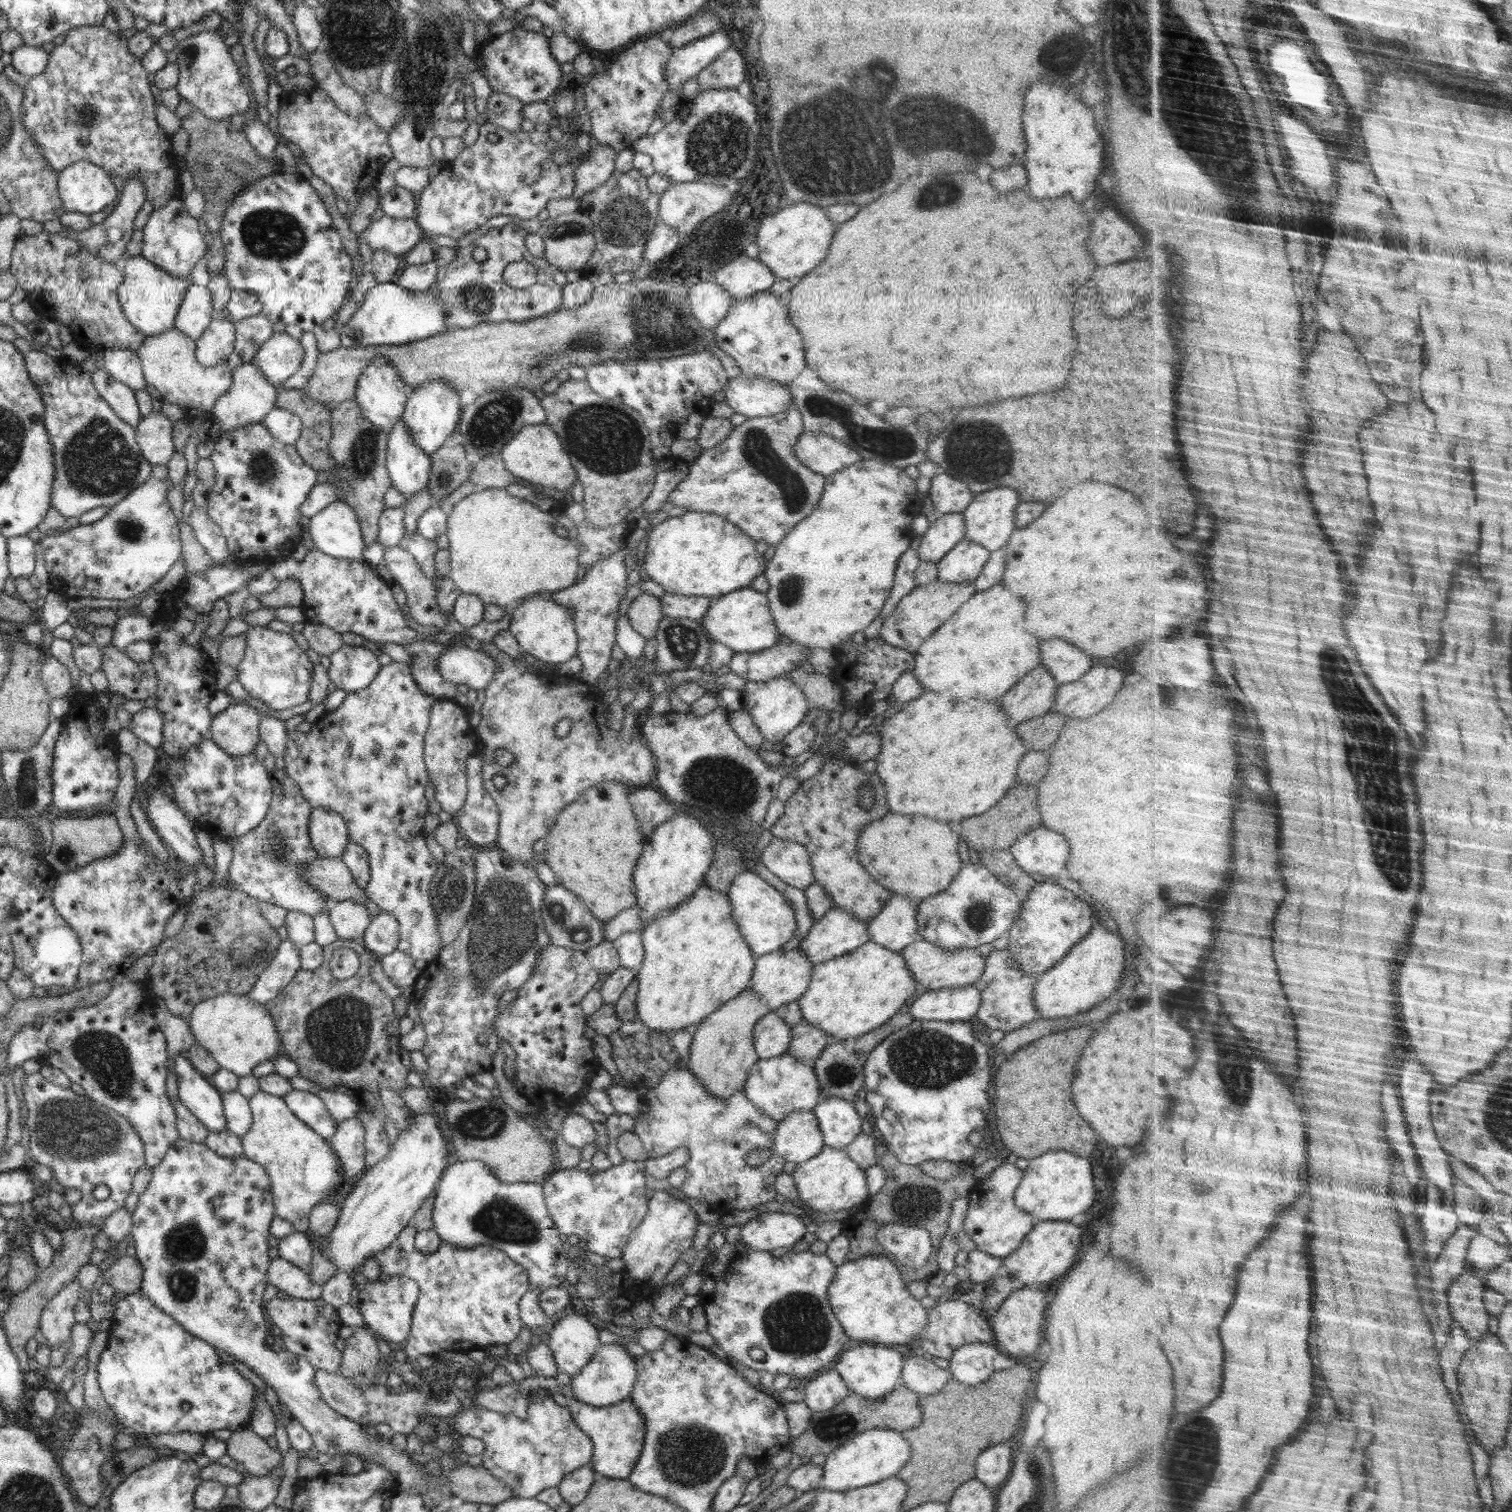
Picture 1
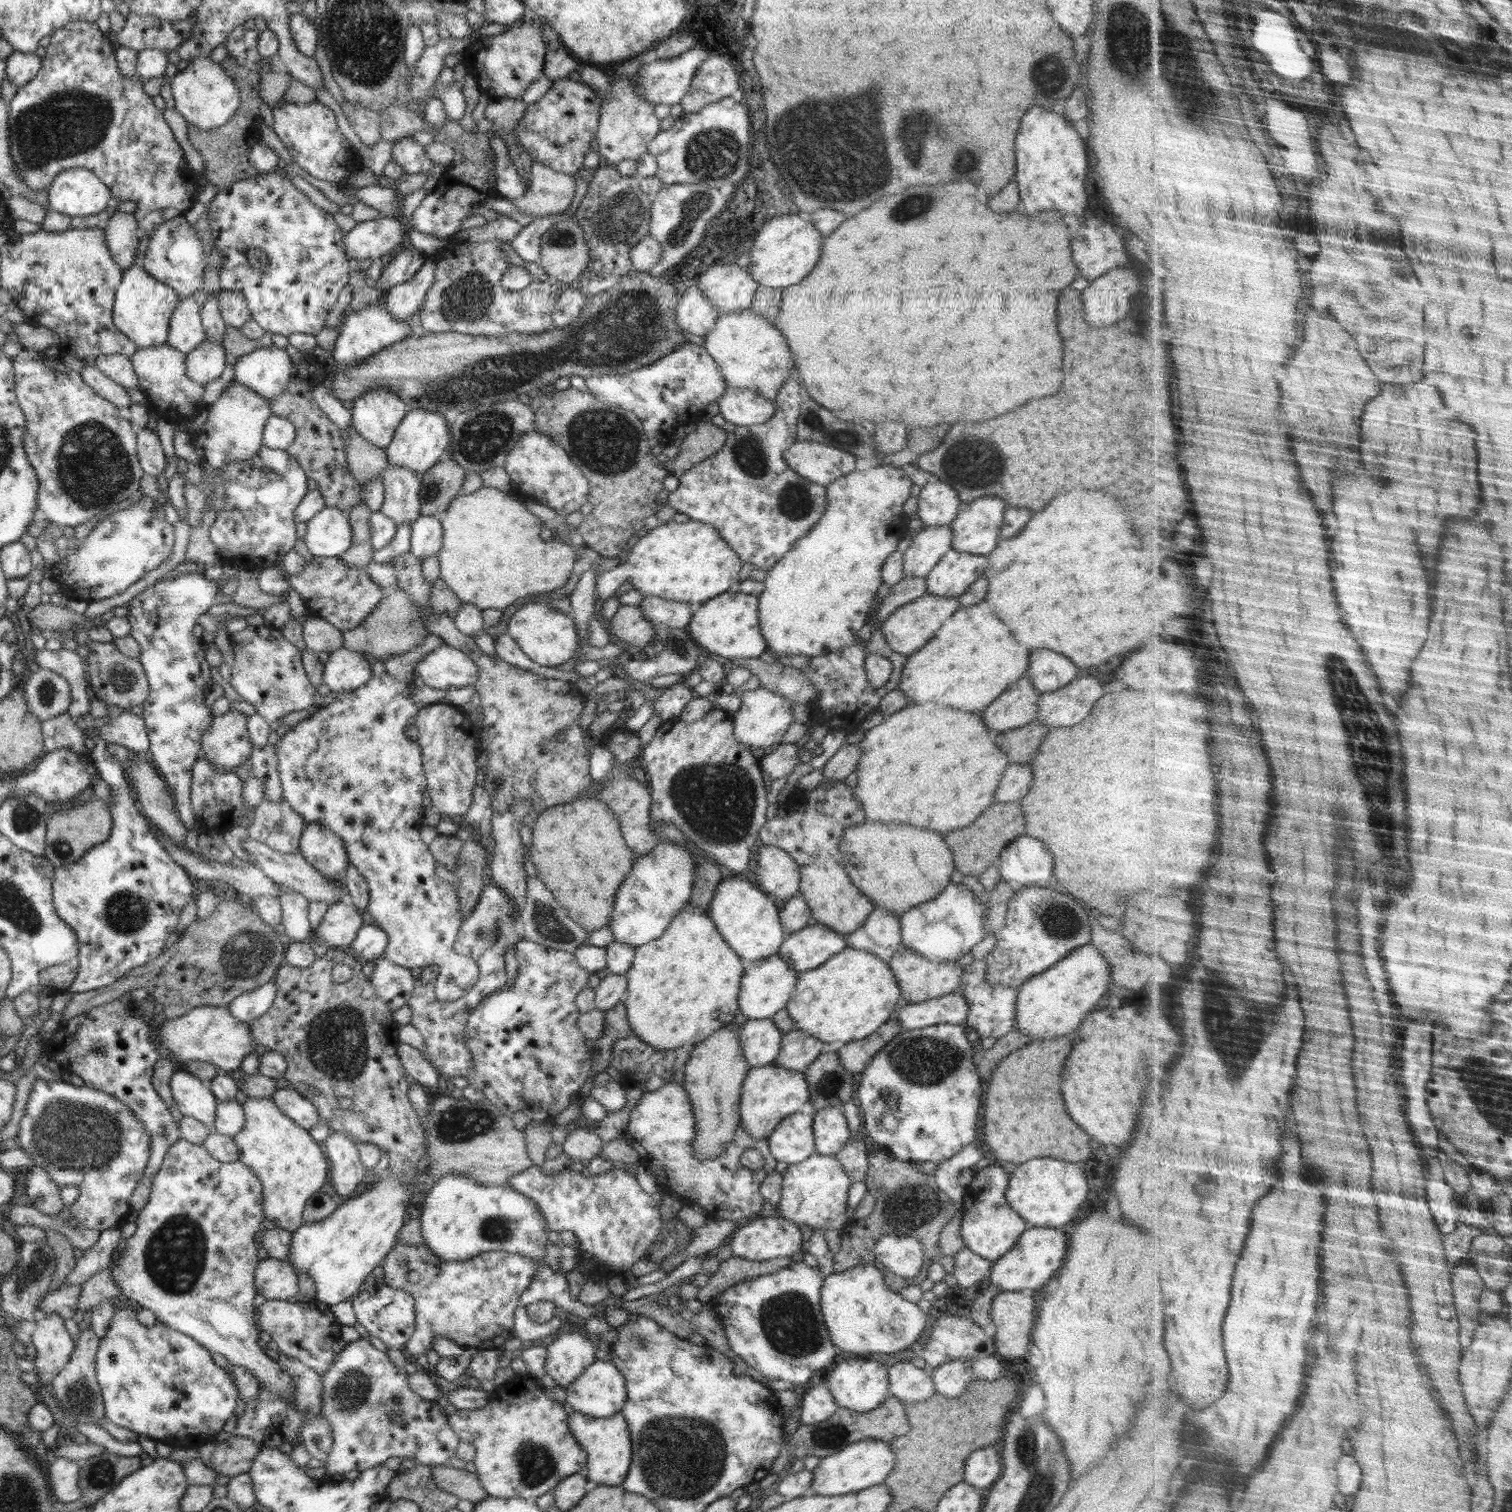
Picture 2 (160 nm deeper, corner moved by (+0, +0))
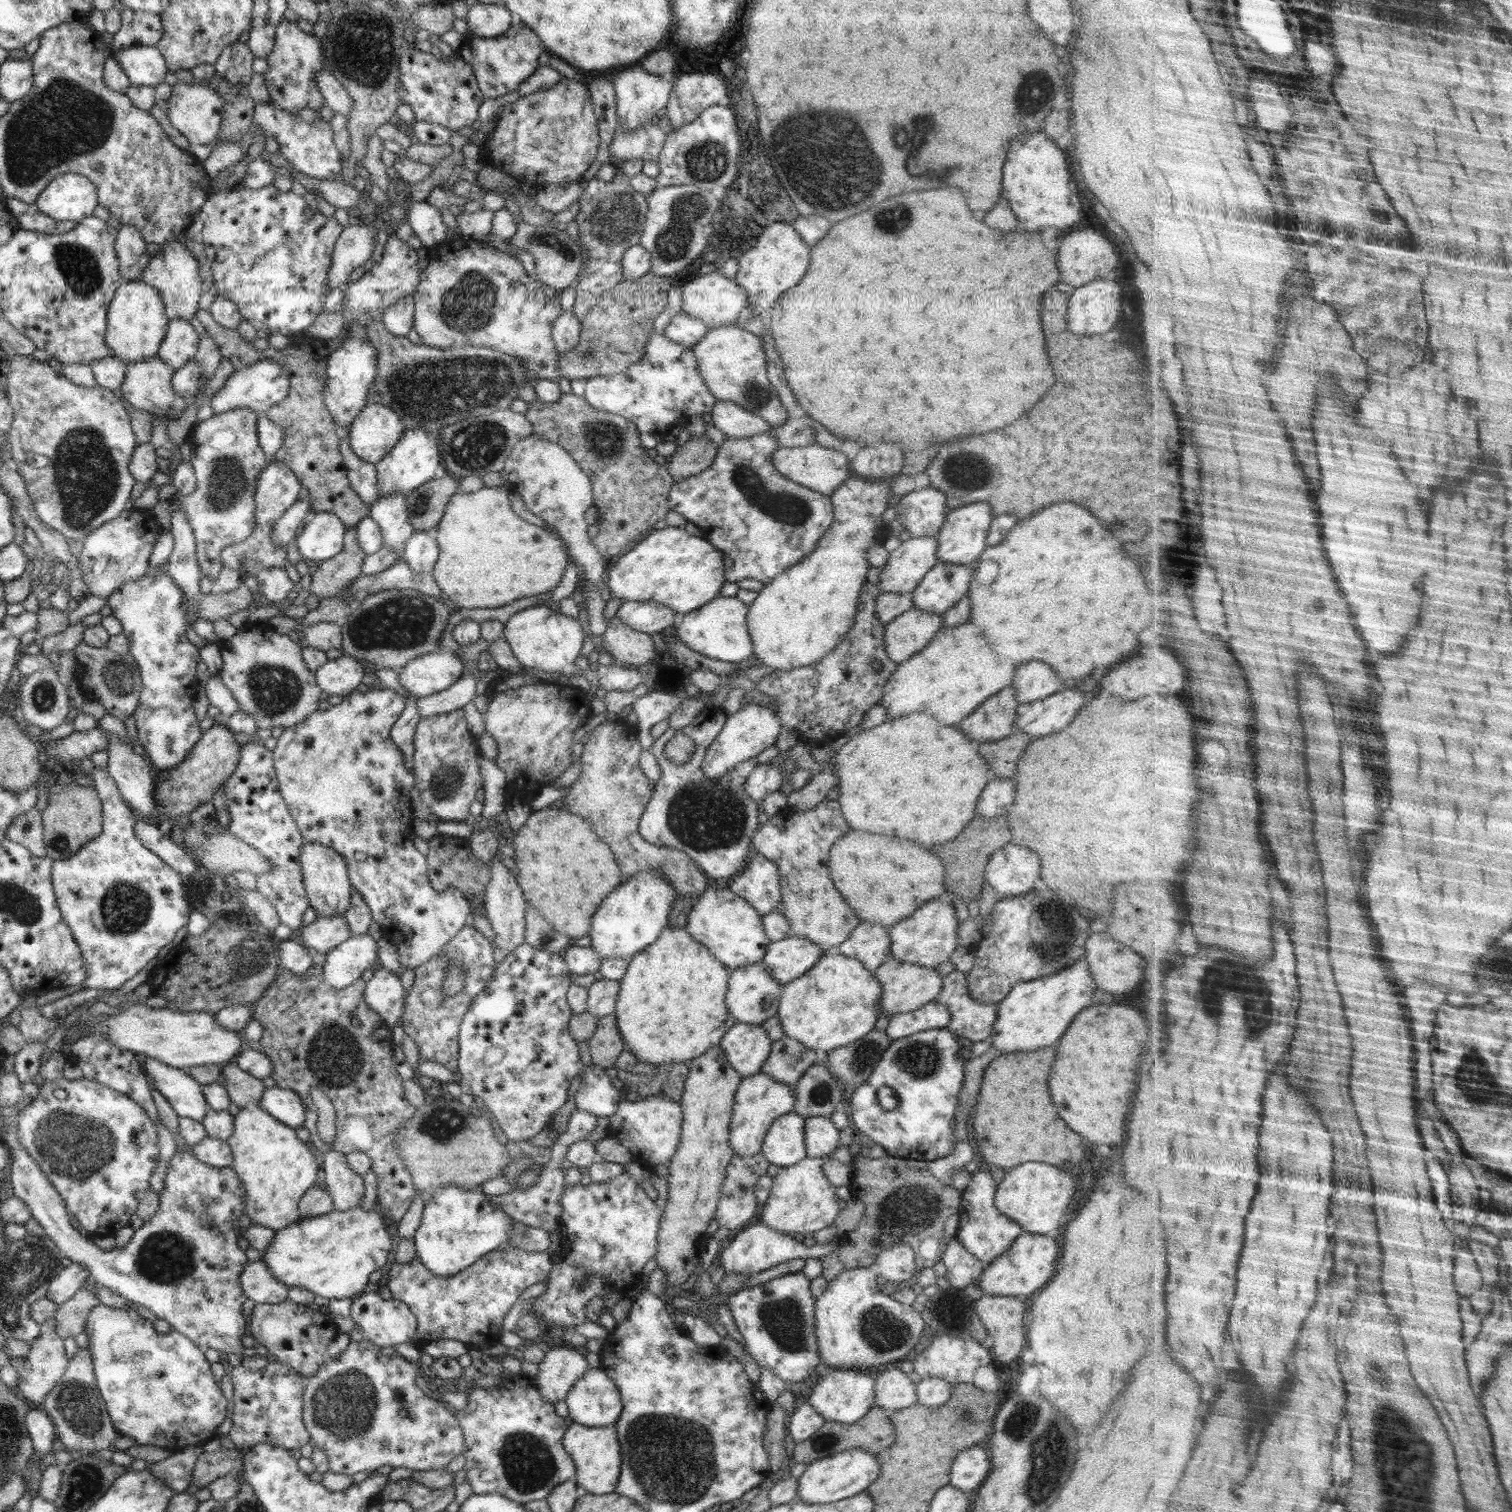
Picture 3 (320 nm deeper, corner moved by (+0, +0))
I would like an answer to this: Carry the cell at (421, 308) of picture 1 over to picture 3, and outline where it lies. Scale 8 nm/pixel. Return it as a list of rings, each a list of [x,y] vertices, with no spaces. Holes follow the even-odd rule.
[[[350,333],[343,334],[340,348],[330,354],[326,374],[328,380],[324,388],[324,404],[332,415],[333,421],[342,429],[349,426],[358,413],[367,405],[367,395],[376,375],[378,351],[374,349],[372,341],[354,338]]]

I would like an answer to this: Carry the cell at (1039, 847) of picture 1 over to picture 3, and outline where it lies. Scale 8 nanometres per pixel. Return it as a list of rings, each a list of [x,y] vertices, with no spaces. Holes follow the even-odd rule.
[[[1013,843],[992,854],[985,863],[983,878],[1002,899],[1046,886],[1040,878],[1040,858],[1032,850]]]

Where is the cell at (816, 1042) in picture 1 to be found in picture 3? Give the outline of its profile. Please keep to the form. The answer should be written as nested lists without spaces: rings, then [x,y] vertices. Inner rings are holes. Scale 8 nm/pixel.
[[[784,1036],[772,1043],[768,1060],[760,1071],[769,1074],[770,1078],[778,1082],[795,1087],[806,1070],[815,1065],[816,1058],[815,1050],[794,1038]]]

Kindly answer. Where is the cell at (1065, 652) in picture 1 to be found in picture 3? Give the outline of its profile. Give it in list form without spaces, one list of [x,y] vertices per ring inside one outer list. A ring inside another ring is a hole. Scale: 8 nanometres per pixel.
[[[1046,662],[1020,664],[1010,684],[1019,703],[1048,698],[1051,694],[1062,691],[1066,685],[1067,683]]]

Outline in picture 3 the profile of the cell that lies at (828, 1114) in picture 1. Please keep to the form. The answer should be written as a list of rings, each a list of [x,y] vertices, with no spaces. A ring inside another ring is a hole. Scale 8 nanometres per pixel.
[[[817,1116],[817,1117],[808,1117],[805,1119],[805,1147],[806,1147],[806,1156],[808,1158],[820,1158],[826,1157],[834,1152],[834,1150],[841,1146],[839,1143],[840,1140],[840,1130],[834,1127],[830,1117]]]

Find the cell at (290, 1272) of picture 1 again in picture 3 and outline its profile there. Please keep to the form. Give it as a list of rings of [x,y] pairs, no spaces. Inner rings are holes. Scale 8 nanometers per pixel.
[[[261,1259],[247,1264],[240,1274],[240,1286],[247,1300],[259,1304],[284,1303],[288,1300],[289,1287],[274,1279],[272,1271]]]

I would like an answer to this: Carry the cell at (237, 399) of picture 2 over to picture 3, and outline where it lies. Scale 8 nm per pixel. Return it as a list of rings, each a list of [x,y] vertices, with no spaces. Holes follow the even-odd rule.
[[[245,406],[198,422],[189,439],[192,448],[189,462],[197,484],[195,491],[188,496],[177,492],[169,499],[170,512],[179,508],[186,513],[195,536],[195,557],[200,572],[213,582],[223,567],[221,552],[236,542],[242,542],[254,530],[257,478],[267,465],[266,455],[258,441],[257,416],[258,412]]]

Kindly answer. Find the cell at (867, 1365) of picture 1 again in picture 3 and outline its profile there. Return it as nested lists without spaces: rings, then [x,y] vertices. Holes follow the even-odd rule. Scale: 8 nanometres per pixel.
[[[836,1369],[826,1378],[817,1378],[816,1386],[806,1403],[816,1408],[816,1411],[822,1414],[826,1421],[833,1420],[851,1425],[876,1406],[875,1382],[876,1379],[867,1375],[866,1371],[860,1373],[859,1370]]]

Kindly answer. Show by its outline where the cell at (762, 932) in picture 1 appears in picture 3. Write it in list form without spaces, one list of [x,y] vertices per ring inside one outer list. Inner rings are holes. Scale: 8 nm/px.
[[[712,883],[698,896],[684,928],[694,940],[707,946],[731,970],[761,961],[771,943],[764,933],[762,917],[756,909],[722,883]]]

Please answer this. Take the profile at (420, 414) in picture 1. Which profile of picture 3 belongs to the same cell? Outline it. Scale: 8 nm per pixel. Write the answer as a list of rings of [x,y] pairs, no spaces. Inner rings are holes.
[[[406,428],[392,451],[376,463],[379,496],[393,492],[410,492],[434,478],[436,468],[442,464],[438,436],[422,428]]]

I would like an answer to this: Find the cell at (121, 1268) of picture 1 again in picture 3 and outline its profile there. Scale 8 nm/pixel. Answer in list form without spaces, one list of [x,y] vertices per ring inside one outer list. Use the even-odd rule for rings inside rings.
[[[94,1289],[78,1290],[70,1300],[58,1306],[56,1310],[56,1333],[60,1339],[76,1337],[85,1330],[88,1314],[94,1306],[100,1306]]]

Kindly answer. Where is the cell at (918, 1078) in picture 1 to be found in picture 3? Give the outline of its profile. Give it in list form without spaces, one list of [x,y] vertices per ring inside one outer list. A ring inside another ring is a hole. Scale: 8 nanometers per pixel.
[[[947,1028],[922,1030],[906,1038],[899,1038],[881,1054],[880,1061],[868,1077],[867,1082],[857,1086],[850,1098],[850,1122],[856,1132],[863,1132],[870,1140],[884,1148],[888,1155],[912,1160],[938,1160],[952,1152],[956,1142],[952,1142],[955,1127],[954,1112],[958,1095],[962,1090],[966,1061],[960,1054],[958,1037]],[[883,1086],[896,1091],[899,1104],[891,1111],[883,1110],[878,1104],[877,1092]]]

